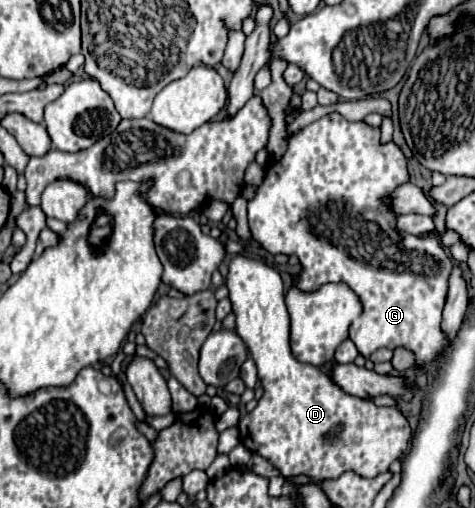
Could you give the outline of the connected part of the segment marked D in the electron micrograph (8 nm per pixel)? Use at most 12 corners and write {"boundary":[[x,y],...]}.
{"boundary":[[229,263],[265,395],[241,443],[283,475],[375,477],[405,453],[395,407],[343,393],[289,347],[279,273]]}

